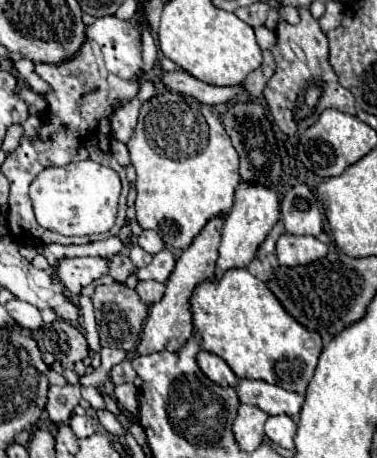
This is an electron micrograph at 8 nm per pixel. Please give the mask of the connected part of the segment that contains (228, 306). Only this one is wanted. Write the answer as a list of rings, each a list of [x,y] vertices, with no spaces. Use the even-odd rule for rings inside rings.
[[[230,269],[220,281],[204,281],[200,287],[196,287],[190,303],[194,331],[202,337],[202,349],[220,355],[238,379],[262,379],[286,391],[304,395],[322,351],[322,337],[314,331],[308,331],[306,327],[300,327],[300,323],[296,323],[296,319],[292,319],[292,315],[280,307],[280,301],[276,295],[272,295],[272,291],[268,291],[264,281],[256,279],[246,269]]]

